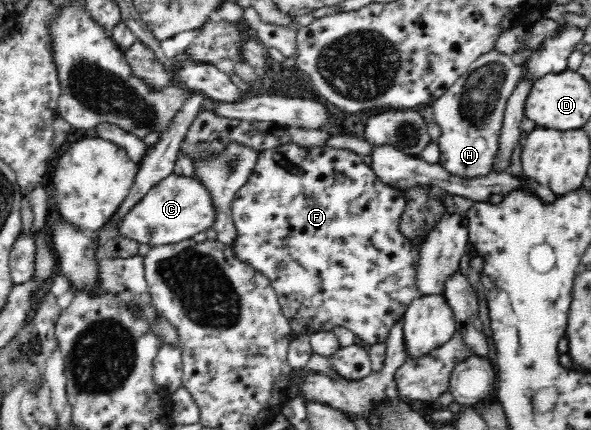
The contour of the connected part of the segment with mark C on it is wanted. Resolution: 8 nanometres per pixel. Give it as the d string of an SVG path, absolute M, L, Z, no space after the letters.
M170 174L159 181L138 203L112 220L113 235L138 243L161 246L192 238L213 225L214 206L208 190L193 177Z

